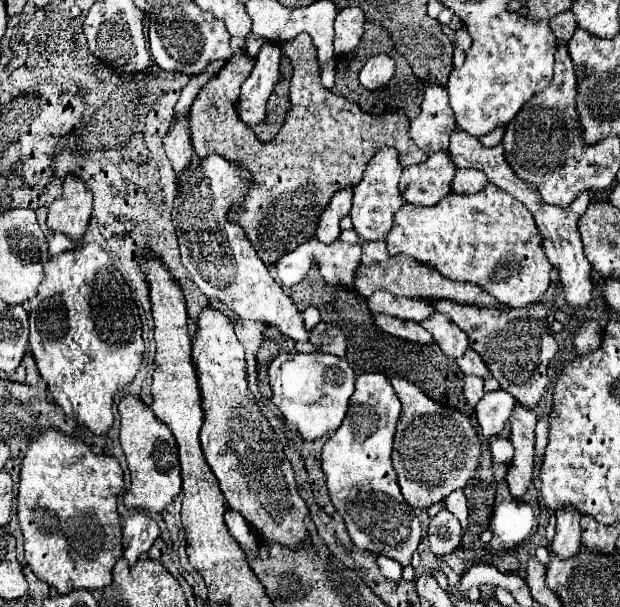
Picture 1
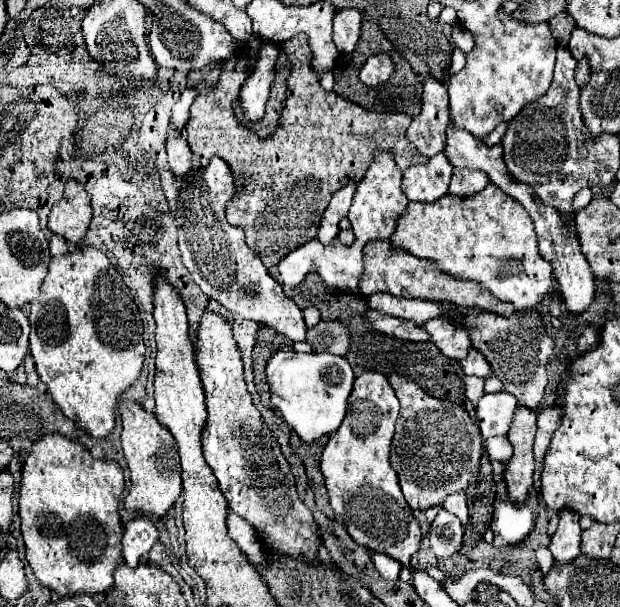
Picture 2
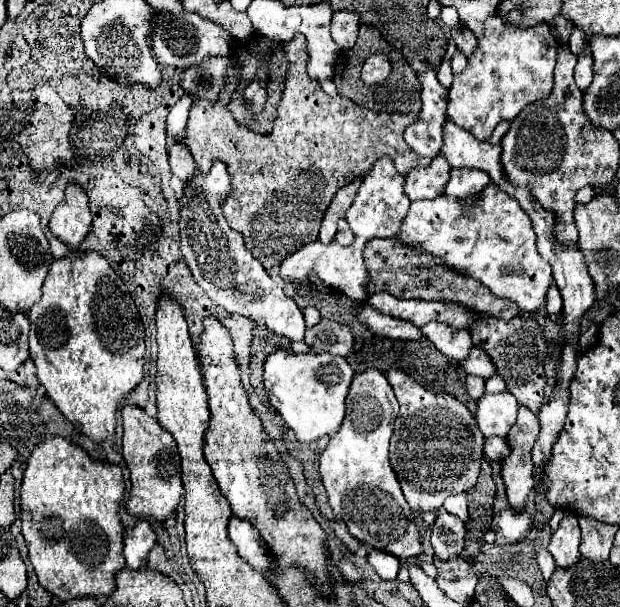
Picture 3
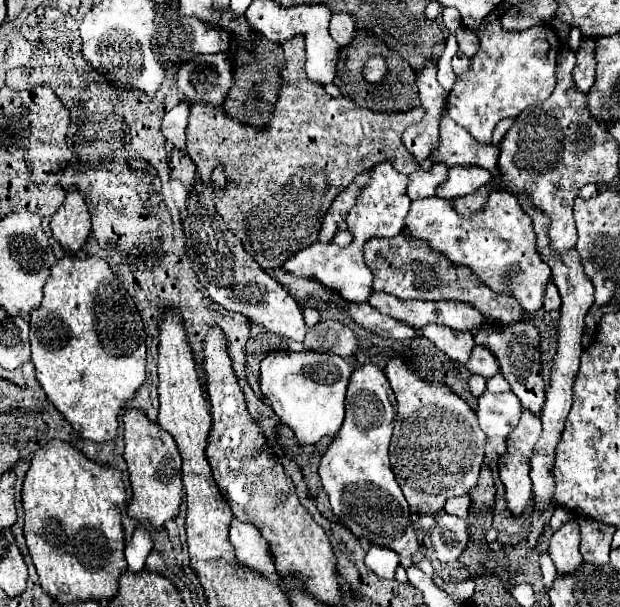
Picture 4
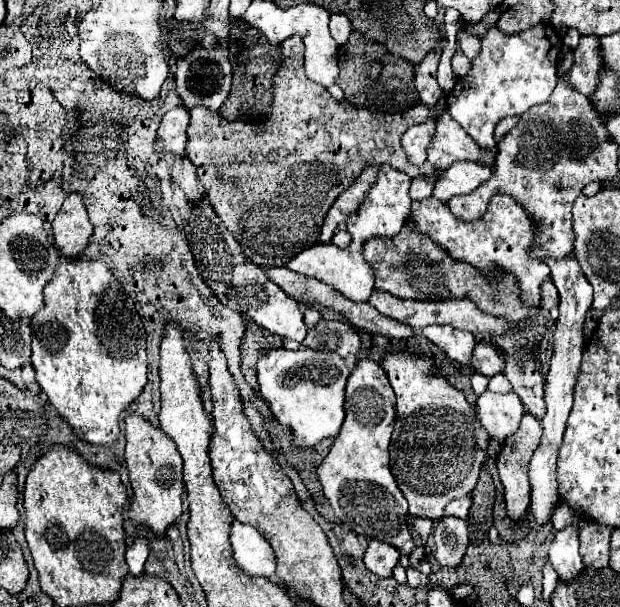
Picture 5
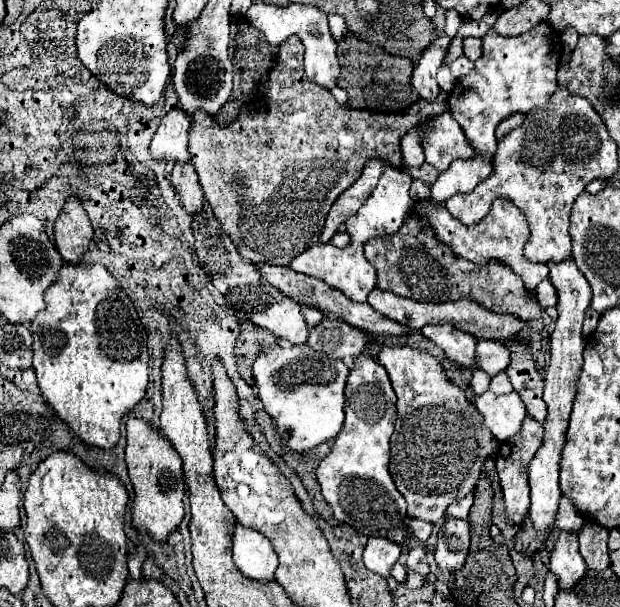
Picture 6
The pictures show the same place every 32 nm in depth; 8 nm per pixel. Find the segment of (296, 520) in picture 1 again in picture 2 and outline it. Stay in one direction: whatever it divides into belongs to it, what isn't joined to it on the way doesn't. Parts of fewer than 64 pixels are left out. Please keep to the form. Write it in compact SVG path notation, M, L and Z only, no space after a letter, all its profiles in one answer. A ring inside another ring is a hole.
M204 312L200 318L194 356L208 410L206 426L202 430L202 450L208 466L218 478L230 510L248 520L262 540L282 554L306 556L310 560L318 558L316 540L320 538L320 530L312 512L298 498L290 464L282 456L274 434L252 404L252 396L244 382L240 348L232 336L232 328L220 314Z

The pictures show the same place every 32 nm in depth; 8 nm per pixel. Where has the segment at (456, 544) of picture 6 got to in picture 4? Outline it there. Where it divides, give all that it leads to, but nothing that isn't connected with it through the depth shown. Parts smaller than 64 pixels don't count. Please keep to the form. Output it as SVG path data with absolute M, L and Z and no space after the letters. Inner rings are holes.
M442 512L432 530L432 546L440 562L454 562L466 550L466 522Z

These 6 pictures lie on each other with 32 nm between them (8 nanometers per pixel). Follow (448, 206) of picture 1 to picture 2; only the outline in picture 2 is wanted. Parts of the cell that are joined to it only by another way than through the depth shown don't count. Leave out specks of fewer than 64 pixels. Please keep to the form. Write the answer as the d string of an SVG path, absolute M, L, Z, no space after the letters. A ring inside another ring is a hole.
M488 184L478 194L466 198L446 194L434 204L410 202L396 222L396 232L392 232L388 240L392 250L404 250L416 258L434 260L444 274L458 280L474 280L488 288L498 300L510 302L516 310L540 306L548 288L552 286L552 266L540 256L532 218L518 200L504 194L500 188L496 188L496 184Z

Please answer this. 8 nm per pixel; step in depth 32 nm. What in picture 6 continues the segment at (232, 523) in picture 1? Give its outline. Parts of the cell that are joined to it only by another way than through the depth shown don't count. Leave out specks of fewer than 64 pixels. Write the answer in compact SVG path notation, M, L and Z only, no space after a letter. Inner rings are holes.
M242 524L234 526L232 536L232 556L234 564L248 578L274 578L274 570L278 566L278 556L272 550L272 544L260 536L254 528L244 528Z

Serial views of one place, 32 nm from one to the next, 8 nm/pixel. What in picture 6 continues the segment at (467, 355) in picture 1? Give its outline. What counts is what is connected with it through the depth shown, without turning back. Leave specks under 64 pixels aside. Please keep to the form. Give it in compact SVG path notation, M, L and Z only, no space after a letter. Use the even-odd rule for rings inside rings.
M478 340L476 346L476 368L484 370L490 376L504 372L508 366L508 348L496 340Z

